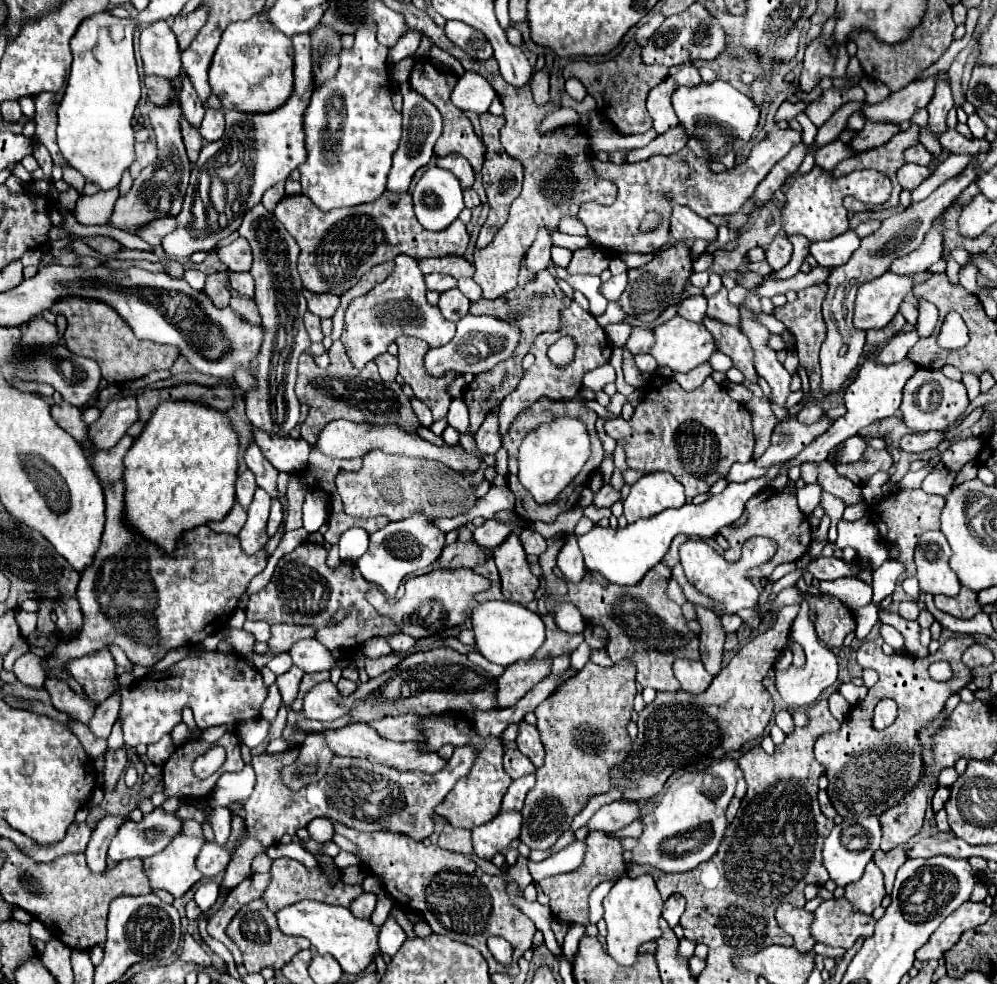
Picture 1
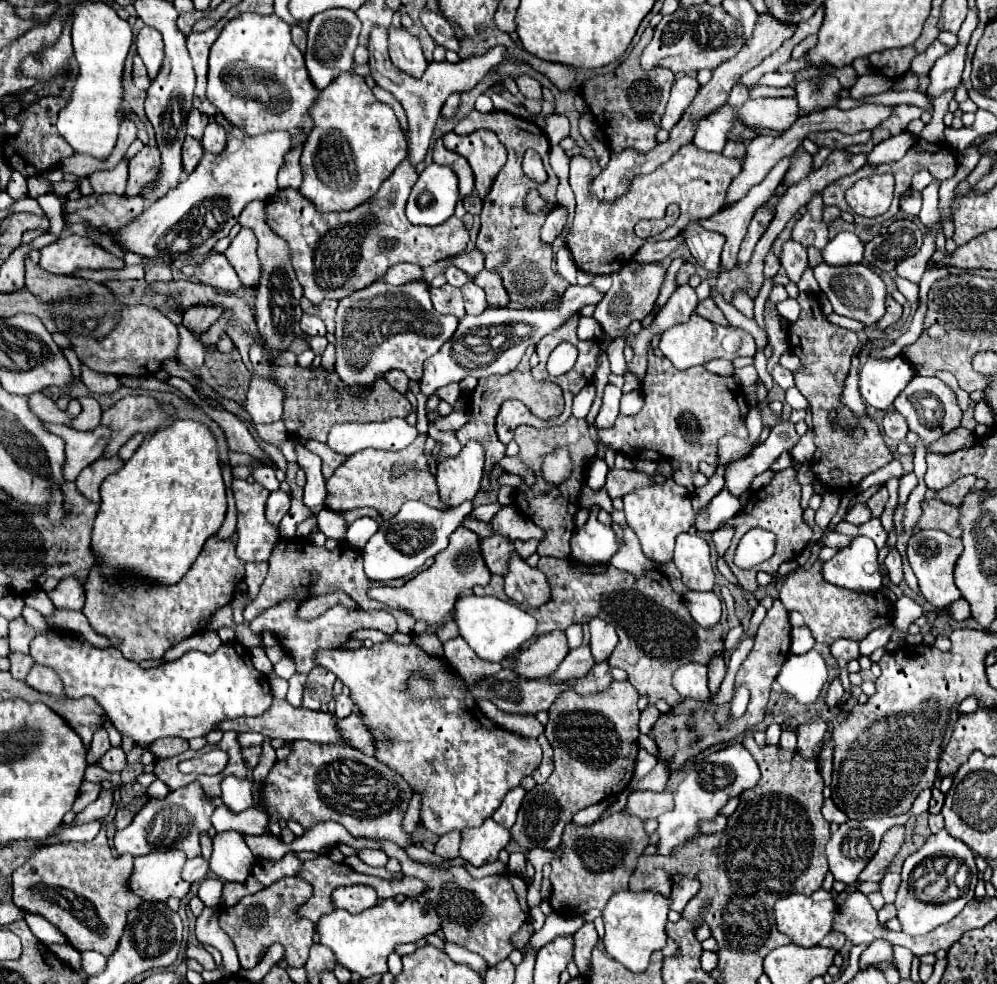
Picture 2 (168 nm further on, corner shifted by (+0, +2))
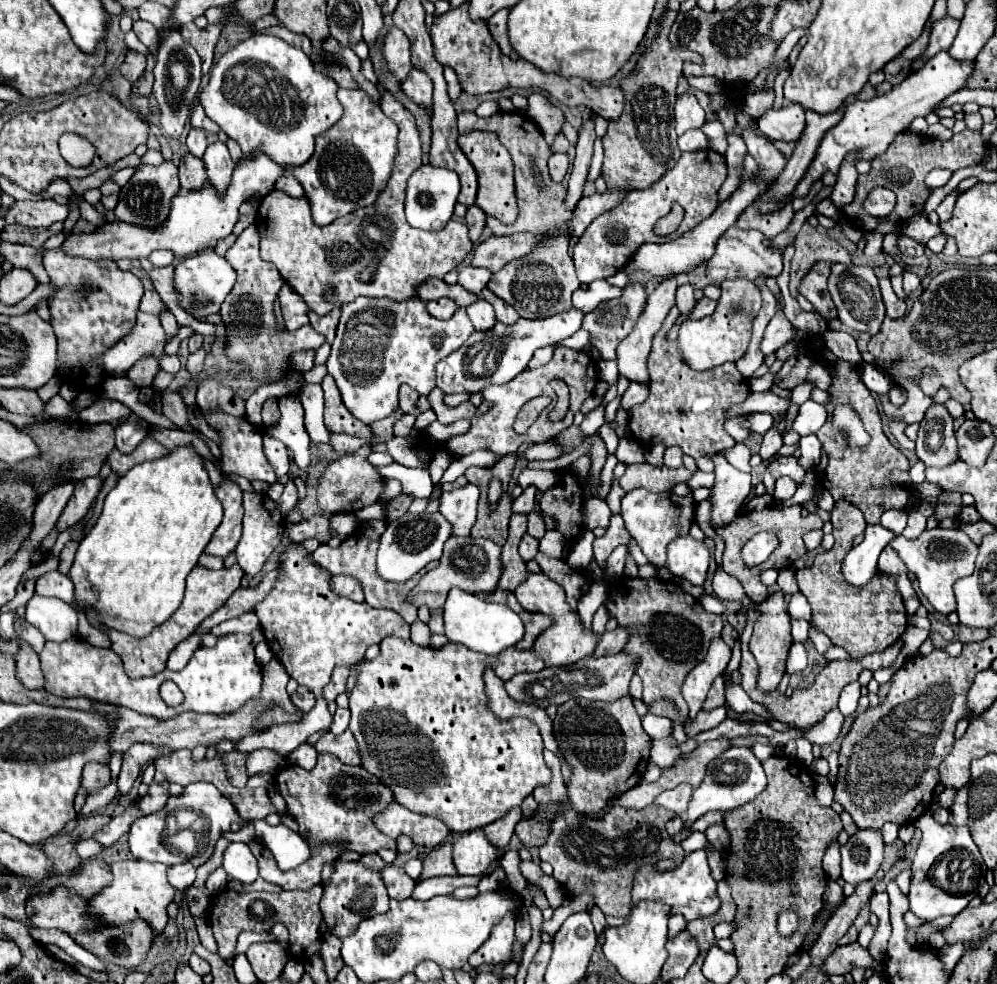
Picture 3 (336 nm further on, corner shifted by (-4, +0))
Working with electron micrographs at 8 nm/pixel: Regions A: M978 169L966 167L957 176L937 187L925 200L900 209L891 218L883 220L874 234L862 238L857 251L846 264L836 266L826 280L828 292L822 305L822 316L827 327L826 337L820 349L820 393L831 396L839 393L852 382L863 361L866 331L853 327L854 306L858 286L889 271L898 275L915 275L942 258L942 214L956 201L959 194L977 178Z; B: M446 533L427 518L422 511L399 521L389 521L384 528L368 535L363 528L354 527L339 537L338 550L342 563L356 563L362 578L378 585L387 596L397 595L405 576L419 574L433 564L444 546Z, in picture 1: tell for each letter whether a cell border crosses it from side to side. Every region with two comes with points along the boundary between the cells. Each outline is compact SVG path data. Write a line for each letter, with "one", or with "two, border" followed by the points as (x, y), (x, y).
A: two, border (941, 216), (932, 222), (920, 244), (909, 253), (897, 257), (888, 266), (888, 270)
B: two, border (369, 535), (367, 548), (356, 562)

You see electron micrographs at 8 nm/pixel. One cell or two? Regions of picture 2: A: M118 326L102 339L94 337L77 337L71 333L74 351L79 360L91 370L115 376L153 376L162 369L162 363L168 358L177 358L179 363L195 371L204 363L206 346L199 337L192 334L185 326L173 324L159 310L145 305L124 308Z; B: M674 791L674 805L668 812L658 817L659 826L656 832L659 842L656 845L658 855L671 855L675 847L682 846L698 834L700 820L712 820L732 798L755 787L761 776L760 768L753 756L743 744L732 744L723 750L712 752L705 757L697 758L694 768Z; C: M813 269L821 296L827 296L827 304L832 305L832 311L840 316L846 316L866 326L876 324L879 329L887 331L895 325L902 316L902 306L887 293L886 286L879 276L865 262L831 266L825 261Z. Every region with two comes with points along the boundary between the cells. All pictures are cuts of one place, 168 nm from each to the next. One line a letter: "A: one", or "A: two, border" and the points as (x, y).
A: two, border (178, 326), (178, 342), (176, 357)
B: one
C: two, border (887, 293), (885, 296), (884, 313), (876, 324)

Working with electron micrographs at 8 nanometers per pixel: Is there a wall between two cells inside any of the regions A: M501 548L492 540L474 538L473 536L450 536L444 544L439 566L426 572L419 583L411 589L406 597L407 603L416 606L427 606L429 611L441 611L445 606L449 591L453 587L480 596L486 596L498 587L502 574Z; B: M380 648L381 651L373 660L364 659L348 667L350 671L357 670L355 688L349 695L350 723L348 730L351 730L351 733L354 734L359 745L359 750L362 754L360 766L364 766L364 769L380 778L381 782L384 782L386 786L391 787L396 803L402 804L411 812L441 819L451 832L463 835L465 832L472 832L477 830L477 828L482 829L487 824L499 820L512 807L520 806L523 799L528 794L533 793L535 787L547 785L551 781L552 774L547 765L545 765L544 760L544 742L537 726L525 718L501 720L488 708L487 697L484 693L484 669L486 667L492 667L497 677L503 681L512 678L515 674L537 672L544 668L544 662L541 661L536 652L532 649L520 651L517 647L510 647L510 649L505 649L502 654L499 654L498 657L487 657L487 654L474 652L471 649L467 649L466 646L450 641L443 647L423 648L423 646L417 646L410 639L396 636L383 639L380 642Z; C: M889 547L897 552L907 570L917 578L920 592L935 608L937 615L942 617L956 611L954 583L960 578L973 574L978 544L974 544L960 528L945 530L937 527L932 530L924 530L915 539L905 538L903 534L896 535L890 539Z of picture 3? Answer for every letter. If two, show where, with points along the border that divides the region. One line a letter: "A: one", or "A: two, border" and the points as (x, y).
A: one
B: one
C: one

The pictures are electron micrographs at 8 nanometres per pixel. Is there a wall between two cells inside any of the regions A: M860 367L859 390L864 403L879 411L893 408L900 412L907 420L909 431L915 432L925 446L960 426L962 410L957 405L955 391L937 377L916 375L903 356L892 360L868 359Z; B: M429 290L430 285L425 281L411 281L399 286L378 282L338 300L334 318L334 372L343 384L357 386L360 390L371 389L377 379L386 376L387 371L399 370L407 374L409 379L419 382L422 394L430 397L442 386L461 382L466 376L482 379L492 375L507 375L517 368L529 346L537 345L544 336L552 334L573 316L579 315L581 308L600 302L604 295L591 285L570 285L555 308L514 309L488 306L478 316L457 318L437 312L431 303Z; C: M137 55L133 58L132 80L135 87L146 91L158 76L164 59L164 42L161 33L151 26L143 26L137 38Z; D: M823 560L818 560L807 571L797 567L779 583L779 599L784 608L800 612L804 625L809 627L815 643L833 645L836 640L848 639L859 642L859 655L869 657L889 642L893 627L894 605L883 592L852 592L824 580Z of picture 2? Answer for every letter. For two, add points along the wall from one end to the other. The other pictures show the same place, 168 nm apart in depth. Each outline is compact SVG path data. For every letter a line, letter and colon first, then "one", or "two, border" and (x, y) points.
A: two, border (915, 374), (894, 398), (891, 404), (892, 407)
B: two, border (460, 318), (451, 337), (423, 363), (420, 381)
C: two, border (137, 55), (141, 59), (146, 74), (151, 80)
D: two, border (891, 625), (878, 627), (858, 641)

